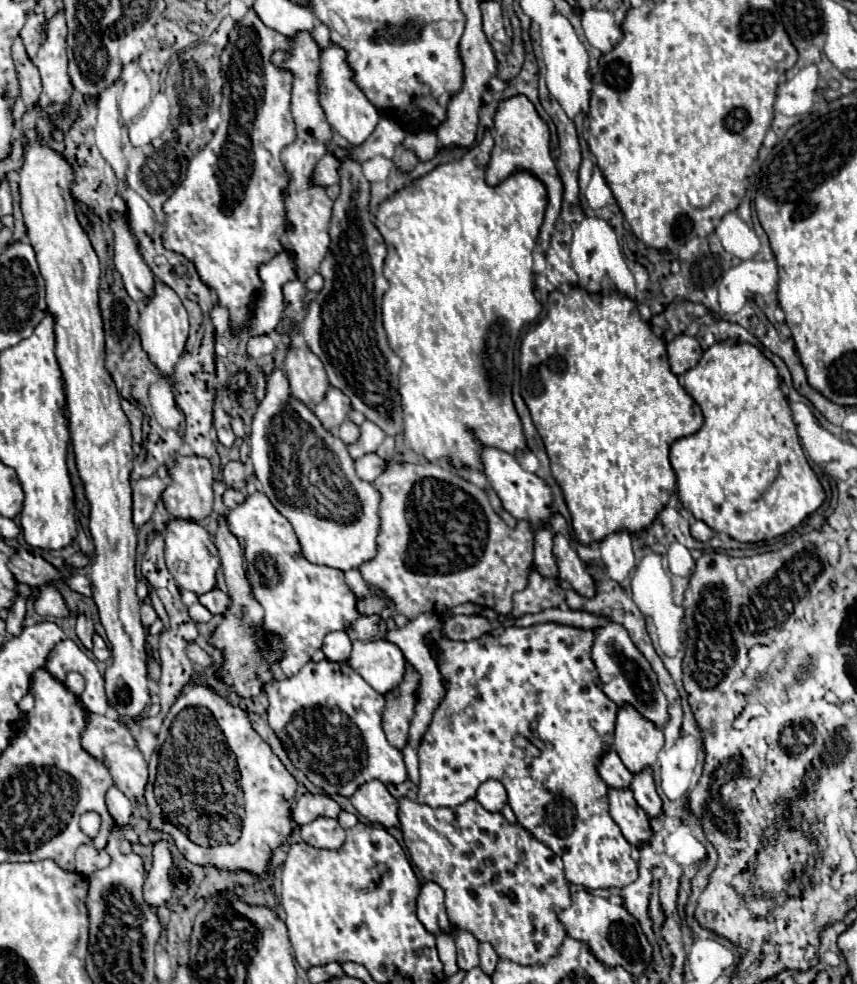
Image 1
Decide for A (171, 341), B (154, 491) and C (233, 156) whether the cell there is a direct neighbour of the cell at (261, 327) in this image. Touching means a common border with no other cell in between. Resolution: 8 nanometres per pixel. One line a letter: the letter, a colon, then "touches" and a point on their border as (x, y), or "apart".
A: apart
B: apart
C: touches (259, 286)

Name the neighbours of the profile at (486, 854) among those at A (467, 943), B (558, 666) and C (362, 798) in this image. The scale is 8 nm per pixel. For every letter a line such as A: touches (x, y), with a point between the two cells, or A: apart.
A: touches (468, 931)
B: touches (547, 847)
C: touches (397, 812)

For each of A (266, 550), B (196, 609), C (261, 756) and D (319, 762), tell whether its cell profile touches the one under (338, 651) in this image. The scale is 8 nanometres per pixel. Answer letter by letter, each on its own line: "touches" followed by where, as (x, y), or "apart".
A: touches (327, 634)
B: apart
C: apart
D: touches (331, 660)

